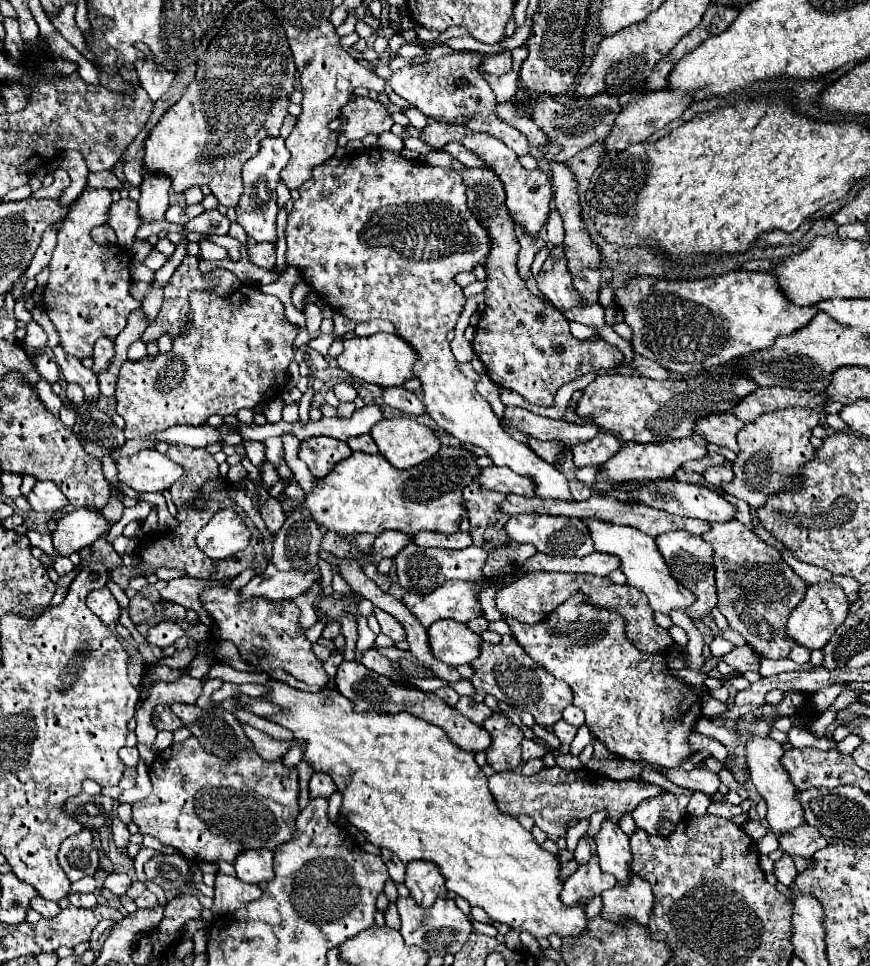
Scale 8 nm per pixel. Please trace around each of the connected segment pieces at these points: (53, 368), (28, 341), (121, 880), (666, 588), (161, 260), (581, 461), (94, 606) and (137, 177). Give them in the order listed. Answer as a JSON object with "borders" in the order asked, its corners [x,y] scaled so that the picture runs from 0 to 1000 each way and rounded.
{"borders":[[[[49,366],[49,369],[40,369],[40,373],[43,373],[43,383],[45,383],[45,387],[47,387],[49,391],[54,391],[56,398],[61,398],[61,395],[68,393],[66,377],[63,377],[54,366]]],[[[43,333],[31,335],[31,350],[29,350],[29,358],[33,364],[40,364],[40,360],[52,362],[54,358],[54,346],[49,344],[49,340]]],[[[125,905],[121,909],[118,917],[132,928],[141,928],[148,921],[148,917],[151,917],[151,909],[146,905]]],[[[668,536],[677,551],[679,551],[679,559],[684,563],[684,569],[691,573],[702,573],[707,578],[711,578],[714,586],[711,590],[721,596],[721,605],[737,611],[744,619],[746,619],[746,627],[755,634],[771,634],[771,631],[787,631],[790,627],[797,625],[799,617],[787,611],[783,605],[778,605],[774,600],[774,596],[769,594],[769,588],[764,586],[753,557],[746,553],[739,553],[737,549],[728,547],[728,545],[714,545],[714,542],[702,542],[695,538],[686,538],[686,536]]],[[[176,259],[176,261],[174,261],[174,265],[167,269],[167,275],[169,275],[171,280],[180,282],[180,280],[192,271],[192,269],[194,269],[194,265],[190,265],[190,263],[185,263],[185,261]]],[[[695,447],[686,449],[686,453],[682,453],[672,460],[663,460],[656,464],[663,484],[693,482],[711,466],[714,466],[714,458],[709,453],[705,453],[705,449],[695,449]]],[[[125,609],[107,611],[100,619],[100,627],[116,640],[118,646],[130,646],[137,642],[137,625],[132,617],[125,613]]],[[[146,166],[144,168],[144,184],[151,193],[160,193],[164,188],[164,176],[162,176],[162,166]]]]}

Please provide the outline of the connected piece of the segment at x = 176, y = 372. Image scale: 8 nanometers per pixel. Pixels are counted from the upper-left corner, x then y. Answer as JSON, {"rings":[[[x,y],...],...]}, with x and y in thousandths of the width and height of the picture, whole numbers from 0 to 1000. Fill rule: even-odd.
{"rings":[[[279,296],[254,308],[240,302],[220,302],[215,342],[210,348],[199,352],[199,362],[194,366],[183,366],[176,373],[146,373],[139,379],[132,404],[132,424],[144,435],[144,453],[174,449],[203,439],[231,441],[243,429],[272,429],[277,422],[293,422],[311,412],[323,410],[330,398],[330,379],[339,369],[337,352],[341,348],[341,337],[325,333],[325,321],[328,319],[321,308],[302,304],[295,296]]]}

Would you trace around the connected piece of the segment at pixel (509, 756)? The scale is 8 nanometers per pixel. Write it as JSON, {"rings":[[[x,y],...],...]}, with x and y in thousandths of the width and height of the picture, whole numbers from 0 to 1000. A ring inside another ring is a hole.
{"rings":[[[567,739],[555,747],[555,754],[564,760],[567,768],[560,774],[560,791],[569,799],[583,799],[594,797],[599,787],[599,766],[601,758],[597,752],[592,752],[585,743],[576,739]]]}

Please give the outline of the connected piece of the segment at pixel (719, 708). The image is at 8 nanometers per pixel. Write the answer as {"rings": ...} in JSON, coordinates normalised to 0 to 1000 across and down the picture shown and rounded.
{"rings":[[[816,722],[807,732],[807,740],[814,745],[821,746],[824,742],[837,735],[837,728],[830,728]]]}

